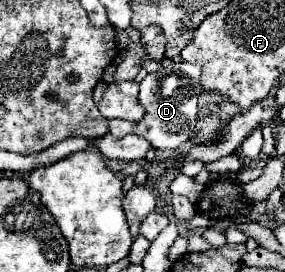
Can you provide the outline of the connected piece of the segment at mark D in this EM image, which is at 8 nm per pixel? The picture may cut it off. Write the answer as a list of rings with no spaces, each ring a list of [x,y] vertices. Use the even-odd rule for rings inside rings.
[[[168,62],[158,74],[146,74],[146,78],[140,82],[138,98],[146,108],[146,116],[140,122],[112,120],[110,132],[114,134],[114,138],[124,136],[126,132],[138,132],[138,136],[144,136],[152,146],[160,150],[178,150],[180,144],[190,138],[192,128],[196,128],[196,104],[200,94],[200,68],[190,62]]]

